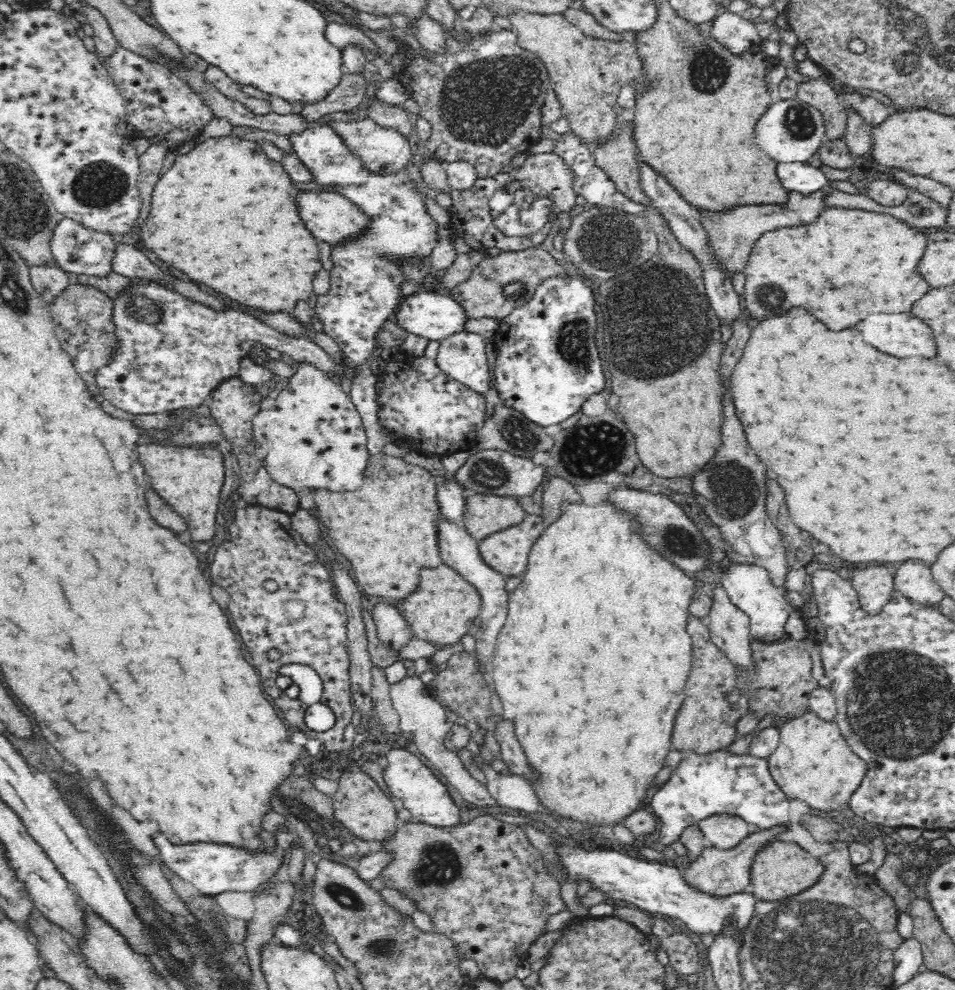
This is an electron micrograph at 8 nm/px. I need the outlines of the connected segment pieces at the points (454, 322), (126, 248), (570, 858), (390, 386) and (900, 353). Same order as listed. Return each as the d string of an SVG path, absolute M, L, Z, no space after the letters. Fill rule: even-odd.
M427 290L423 293L415 292L406 296L397 310L396 320L407 332L413 332L426 338L429 342L432 340L444 340L465 330L466 322L470 320L466 314L465 307L457 299L451 297L449 292L436 292Z
M118 242L114 270L116 273L136 277L146 283L156 283L167 289L172 289L176 284L170 272L164 272L160 265L148 259L145 252L138 250L134 244L126 245Z
M568 845L559 850L565 867L571 878L576 874L582 878L589 877L593 884L599 887L616 901L631 904L644 909L650 914L678 918L686 924L686 928L696 934L712 934L713 937L726 935L742 948L745 934L755 913L758 902L753 893L744 891L728 895L710 894L706 890L698 890L692 886L683 874L683 868L678 864L638 860L628 853L613 849L574 852Z
M404 356L400 357L398 362L396 362L392 367L388 368L386 372L379 378L378 392L378 411L377 418L380 424L385 425L391 429L396 430L405 440L408 440L412 446L419 447L420 450L425 450L425 452L434 452L437 456L442 456L444 454L453 453L459 450L470 449L473 444L476 443L476 434L480 428L482 428L483 422L486 420L486 400L484 399L484 393L478 392L465 384L462 384L459 380L450 378L446 373L440 370L440 367L434 363L434 359L430 359L422 356Z
M870 314L862 322L858 322L854 328L864 336L866 344L890 356L898 356L898 358L908 358L908 356L934 358L936 356L936 344L930 334L930 328L924 322L918 322L912 314L892 314L892 316L890 314Z

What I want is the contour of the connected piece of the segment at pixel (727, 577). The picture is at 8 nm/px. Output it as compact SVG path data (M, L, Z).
M750 564L734 565L723 575L720 586L731 605L749 617L751 636L754 640L773 643L787 637L785 628L792 610L766 569Z

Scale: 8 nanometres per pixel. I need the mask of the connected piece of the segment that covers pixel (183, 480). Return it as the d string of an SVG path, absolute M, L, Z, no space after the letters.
M165 444L136 446L140 462L146 468L152 490L170 504L194 530L194 540L210 541L215 532L215 513L218 510L218 496L223 486L225 472L222 468L222 454L218 448L171 447Z

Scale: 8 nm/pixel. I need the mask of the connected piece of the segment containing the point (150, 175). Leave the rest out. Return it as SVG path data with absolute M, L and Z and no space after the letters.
M150 141L150 146L143 154L139 156L140 174L137 178L137 189L141 200L138 218L134 223L137 227L144 222L144 215L150 211L150 198L154 190L154 182L158 180L158 174L162 172L162 160L167 153L166 143Z

